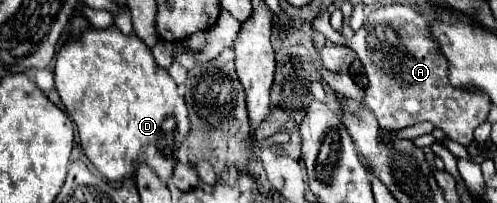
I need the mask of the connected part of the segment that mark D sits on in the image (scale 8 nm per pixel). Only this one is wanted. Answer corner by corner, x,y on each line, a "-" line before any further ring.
110,26
70,36
56,54
54,82
66,112
78,126
86,156
104,178
132,176
138,164
146,162
164,182
170,182
176,150
190,130
188,110
168,70
156,64
150,48
136,34
124,36

